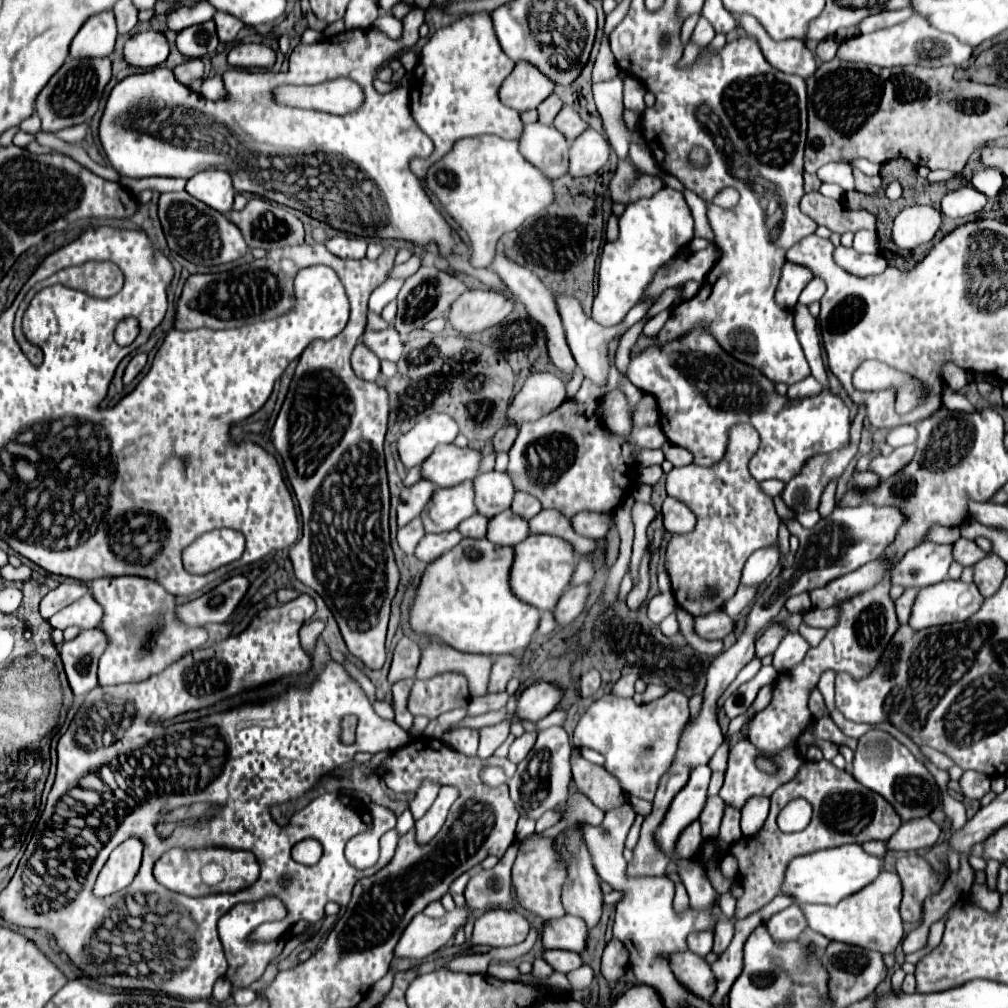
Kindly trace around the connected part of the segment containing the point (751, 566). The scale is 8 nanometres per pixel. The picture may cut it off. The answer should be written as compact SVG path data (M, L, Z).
M760 549L760 551L752 553L744 565L740 585L752 587L752 585L764 583L776 565L778 565L778 551L776 549Z

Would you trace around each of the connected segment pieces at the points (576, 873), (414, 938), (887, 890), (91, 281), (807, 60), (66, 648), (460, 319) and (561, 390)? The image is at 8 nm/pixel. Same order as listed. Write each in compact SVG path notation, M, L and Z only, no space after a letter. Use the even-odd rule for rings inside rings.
M582 821L568 825L564 831L560 831L560 835L554 837L554 849L562 857L562 863L568 873L566 881L562 885L562 907L568 915L584 919L586 925L592 929L598 925L600 915L602 915L602 889L600 889L600 877L598 877L592 857L590 857L590 849L584 841L584 827L586 827L586 823L582 823Z
M468 905L454 907L438 919L418 913L402 933L394 955L424 959L444 947L460 929L466 927L468 921L472 921L472 909Z
M882 871L880 877L872 883L866 885L866 889L842 899L838 905L800 905L806 923L812 931L828 937L830 941L842 941L848 945L858 945L862 949L872 949L878 953L892 953L896 949L896 945L902 941L904 931L902 931L902 917L900 917L900 899L902 899L902 885L900 885L900 877L896 873L888 873Z
M88 261L88 263L78 265L78 267L62 269L62 271L54 273L52 277L36 283L28 291L28 295L24 297L24 301L22 301L22 305L20 305L18 313L16 313L16 321L18 323L22 321L22 313L26 311L30 299L34 297L34 293L38 293L40 289L44 289L48 285L56 284L84 291L84 293L94 295L94 297L112 297L114 293L118 293L122 289L122 285L124 285L124 273L120 273L120 269L116 269L116 265L110 263L110 261ZM72 271L82 271L82 277L72 277Z
M738 15L740 27L758 39L760 49L766 61L784 73L794 73L800 77L810 77L816 71L814 53L804 45L802 39L786 39L786 41L772 41L764 27L750 15Z
M100 629L82 631L76 639L64 641L60 657L64 663L68 683L76 697L84 697L94 687L98 687L96 663L104 653L104 649L106 649L106 637Z
M494 289L466 291L462 297L454 301L448 313L448 323L456 331L472 335L502 323L502 319L508 317L512 309L514 309L512 297L508 297L502 291Z
M542 371L530 375L508 409L508 421L520 425L554 411L566 399L566 385L568 377L558 373Z

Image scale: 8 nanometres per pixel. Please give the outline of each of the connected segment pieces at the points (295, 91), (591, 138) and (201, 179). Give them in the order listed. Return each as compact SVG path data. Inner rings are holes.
M340 77L312 87L294 87L294 85L278 87L276 99L286 105L296 105L302 109L346 115L362 107L364 91L356 81L348 77Z
M586 129L570 147L570 175L584 177L598 173L610 157L610 141L606 135Z
M204 169L186 183L186 191L198 201L210 205L220 213L228 213L234 203L232 179L222 169Z

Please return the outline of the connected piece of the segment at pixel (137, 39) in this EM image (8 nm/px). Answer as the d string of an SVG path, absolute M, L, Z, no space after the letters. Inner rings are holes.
M144 31L132 35L124 45L124 57L138 69L152 69L162 65L170 55L170 43L164 33Z

